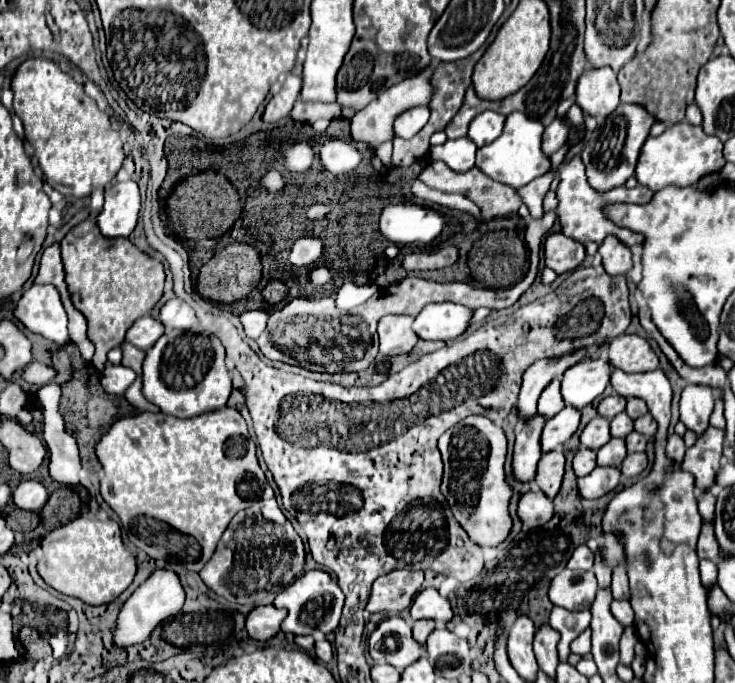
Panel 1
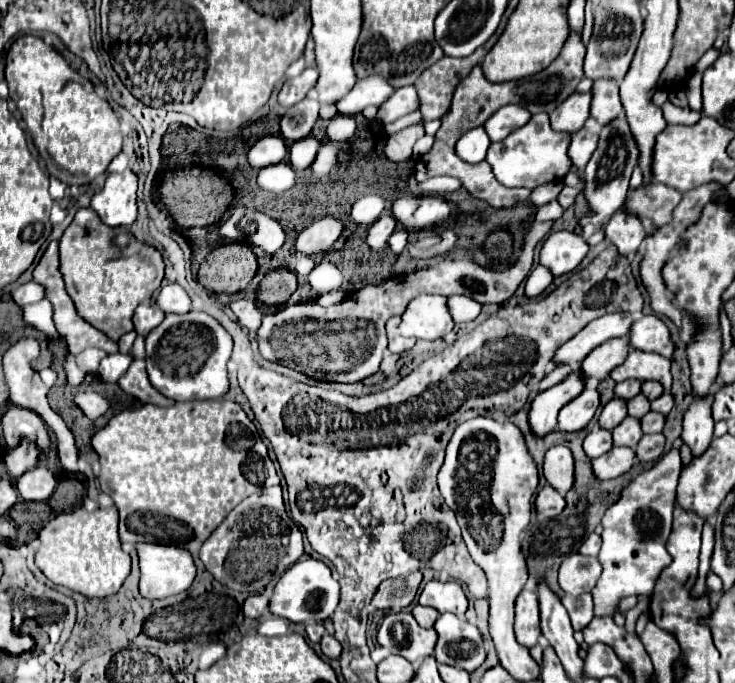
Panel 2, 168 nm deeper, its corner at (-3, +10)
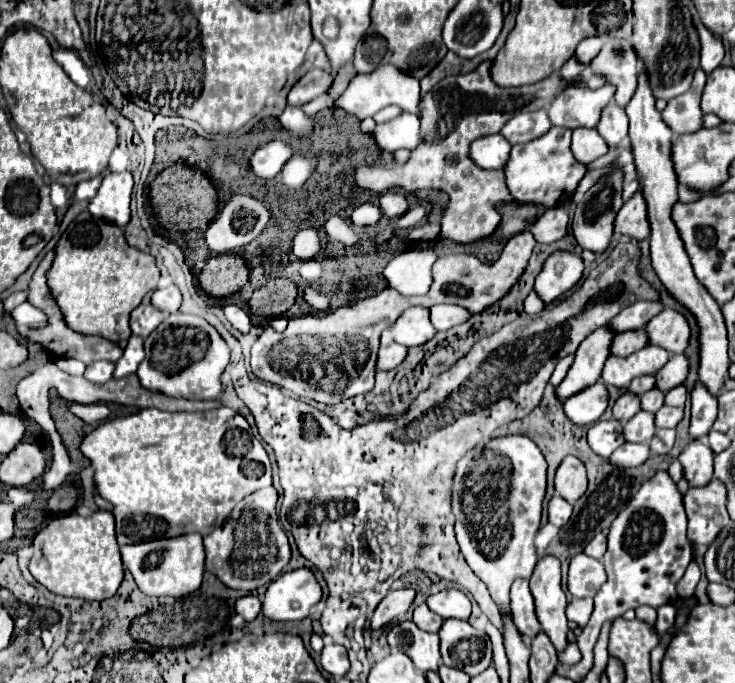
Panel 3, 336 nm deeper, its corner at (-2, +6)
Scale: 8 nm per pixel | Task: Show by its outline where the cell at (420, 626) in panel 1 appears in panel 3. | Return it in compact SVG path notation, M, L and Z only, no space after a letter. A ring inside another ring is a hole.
M422 604L422 606L418 606L418 608L414 610L414 618L412 618L412 620L414 620L414 624L416 624L420 630L424 630L424 632L438 632L440 626L442 626L442 622L444 622L438 614L430 612L426 604Z

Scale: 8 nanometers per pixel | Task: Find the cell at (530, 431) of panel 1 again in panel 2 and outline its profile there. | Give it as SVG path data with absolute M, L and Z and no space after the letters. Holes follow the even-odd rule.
M575 368L565 380L551 386L545 392L539 392L531 404L529 412L529 424L531 430L537 436L549 434L557 426L557 414L559 410L571 402L575 396L579 396L585 388L585 376L581 368Z

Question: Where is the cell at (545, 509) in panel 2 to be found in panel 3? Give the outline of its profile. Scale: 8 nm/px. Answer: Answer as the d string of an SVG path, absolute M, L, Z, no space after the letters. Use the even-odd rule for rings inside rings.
M554 494L548 502L548 522L552 522L554 526L562 526L568 522L570 514L572 514L572 506L564 498Z

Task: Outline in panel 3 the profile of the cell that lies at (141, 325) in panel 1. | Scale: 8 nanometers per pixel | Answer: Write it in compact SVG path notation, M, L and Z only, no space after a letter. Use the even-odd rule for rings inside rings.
M140 304L130 314L130 330L134 336L146 338L152 330L158 328L162 320L164 320L164 314L158 308L154 308L152 304Z

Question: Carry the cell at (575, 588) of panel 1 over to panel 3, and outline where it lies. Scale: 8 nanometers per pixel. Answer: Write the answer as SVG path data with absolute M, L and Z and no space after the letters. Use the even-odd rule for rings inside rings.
M578 554L570 560L568 590L574 598L594 598L598 588L606 582L606 572L600 560Z

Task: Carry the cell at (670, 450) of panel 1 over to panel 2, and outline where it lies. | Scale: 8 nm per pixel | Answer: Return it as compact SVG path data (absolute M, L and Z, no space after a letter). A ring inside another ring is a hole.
M667 452L651 470L641 472L623 490L621 498L611 508L607 508L601 522L603 546L599 552L603 574L591 590L595 616L613 616L621 598L625 596L651 596L659 574L671 564L671 556L665 546L671 534L681 468L679 452Z

